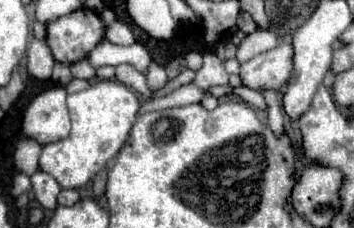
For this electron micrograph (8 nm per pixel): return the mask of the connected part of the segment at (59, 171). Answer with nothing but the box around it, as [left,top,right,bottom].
[40,81,140,189]

